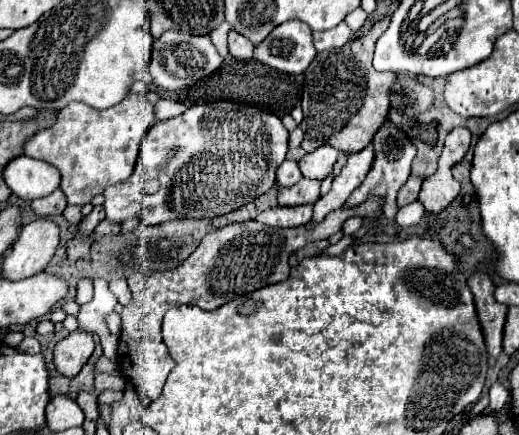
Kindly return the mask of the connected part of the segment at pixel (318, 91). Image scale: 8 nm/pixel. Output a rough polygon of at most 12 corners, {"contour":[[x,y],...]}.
{"contour":[[384,16],[304,72],[302,148],[358,152],[398,74],[374,70]]}

